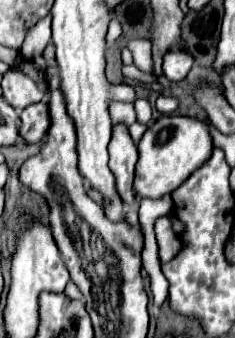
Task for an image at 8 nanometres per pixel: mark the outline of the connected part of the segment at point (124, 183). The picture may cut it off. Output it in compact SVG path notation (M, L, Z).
M116 123L112 127L112 141L108 145L110 151L110 169L116 177L116 189L124 203L134 201L132 179L134 179L134 165L138 161L136 143L128 133L128 125Z

